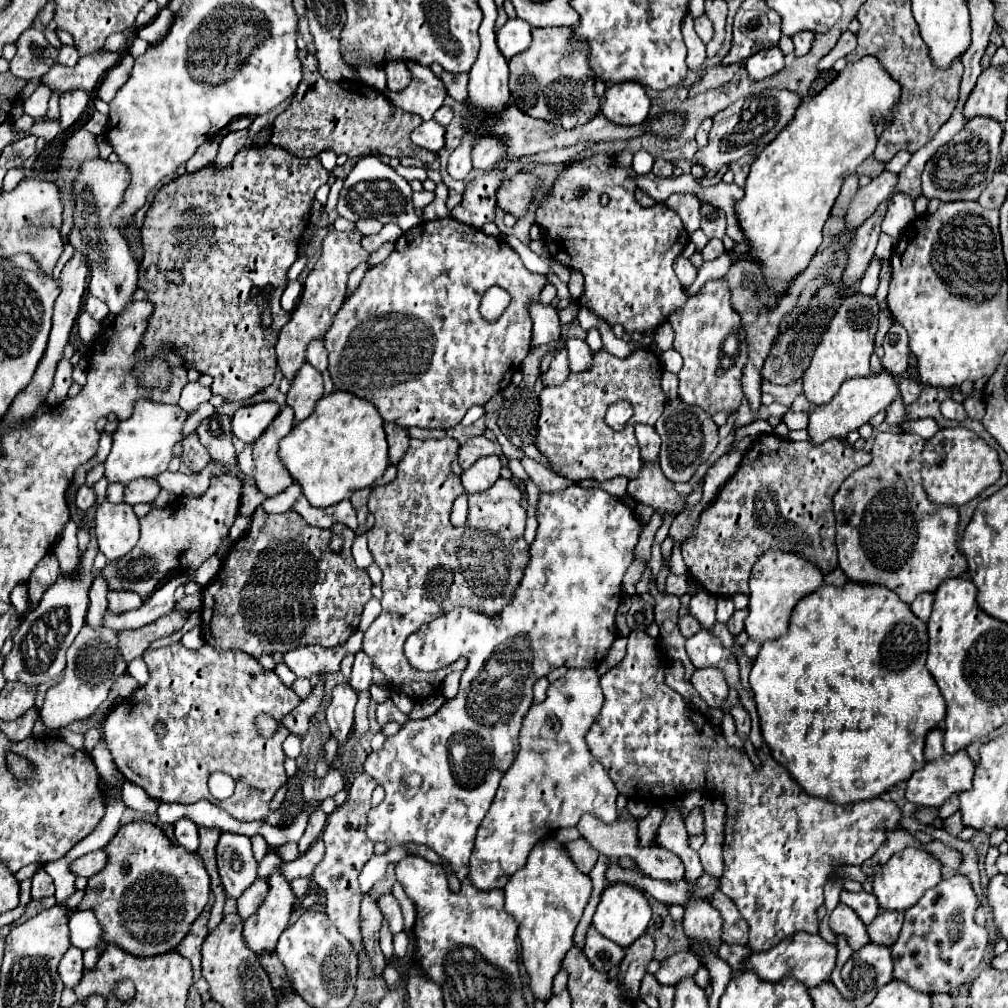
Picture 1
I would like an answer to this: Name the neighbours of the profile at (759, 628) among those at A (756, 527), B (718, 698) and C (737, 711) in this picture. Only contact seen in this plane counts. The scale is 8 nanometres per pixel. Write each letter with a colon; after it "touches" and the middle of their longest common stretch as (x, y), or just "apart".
A: touches (784, 551)
B: apart
C: apart

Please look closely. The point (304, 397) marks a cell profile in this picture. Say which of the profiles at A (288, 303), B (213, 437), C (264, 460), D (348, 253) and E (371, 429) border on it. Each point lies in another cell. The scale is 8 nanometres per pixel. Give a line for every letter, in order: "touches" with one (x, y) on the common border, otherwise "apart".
A: apart
B: apart
C: touches (292, 411)
D: touches (297, 372)
E: touches (312, 412)

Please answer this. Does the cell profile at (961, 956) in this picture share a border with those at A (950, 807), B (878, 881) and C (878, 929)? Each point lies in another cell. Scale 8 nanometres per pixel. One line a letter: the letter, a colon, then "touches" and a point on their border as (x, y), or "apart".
A: apart
B: touches (922, 895)
C: touches (900, 930)

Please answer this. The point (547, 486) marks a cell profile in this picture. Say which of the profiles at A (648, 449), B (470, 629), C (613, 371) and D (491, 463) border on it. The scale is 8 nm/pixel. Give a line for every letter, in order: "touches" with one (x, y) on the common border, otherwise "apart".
A: apart
B: touches (559, 491)
C: touches (563, 476)
D: apart

